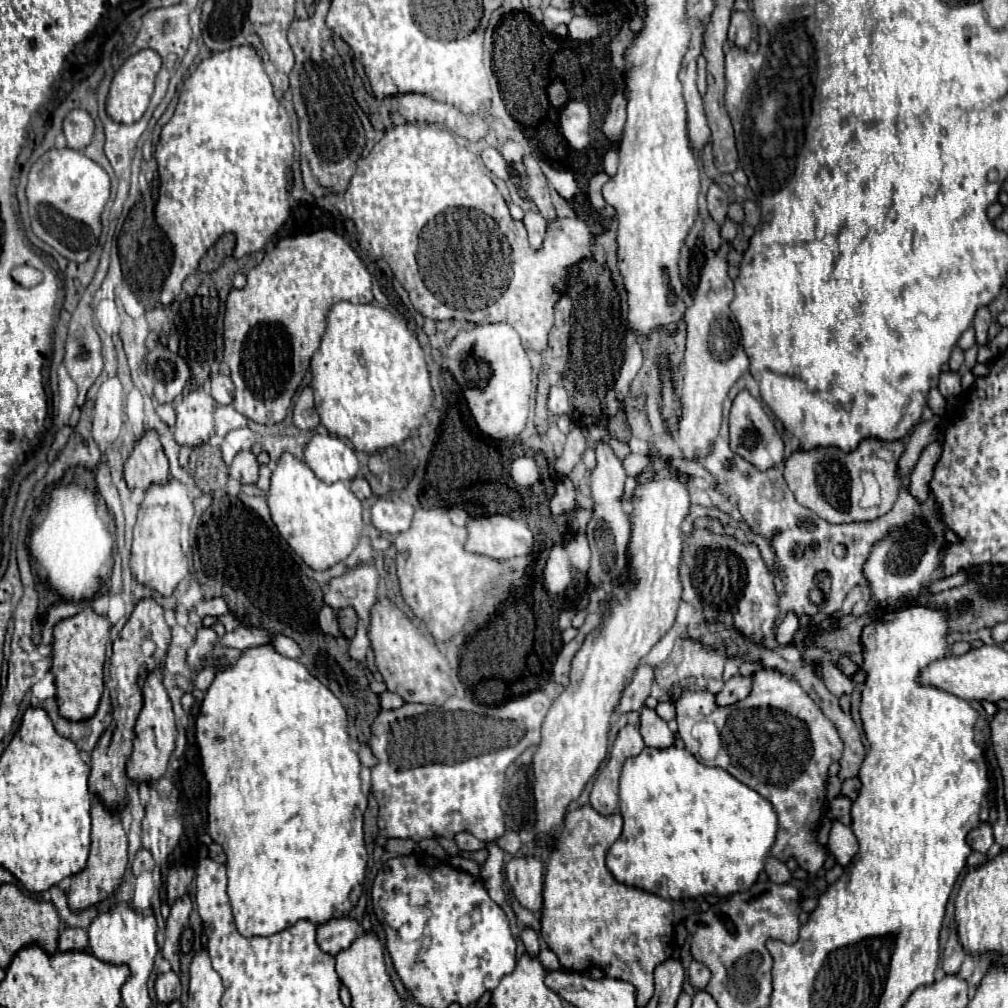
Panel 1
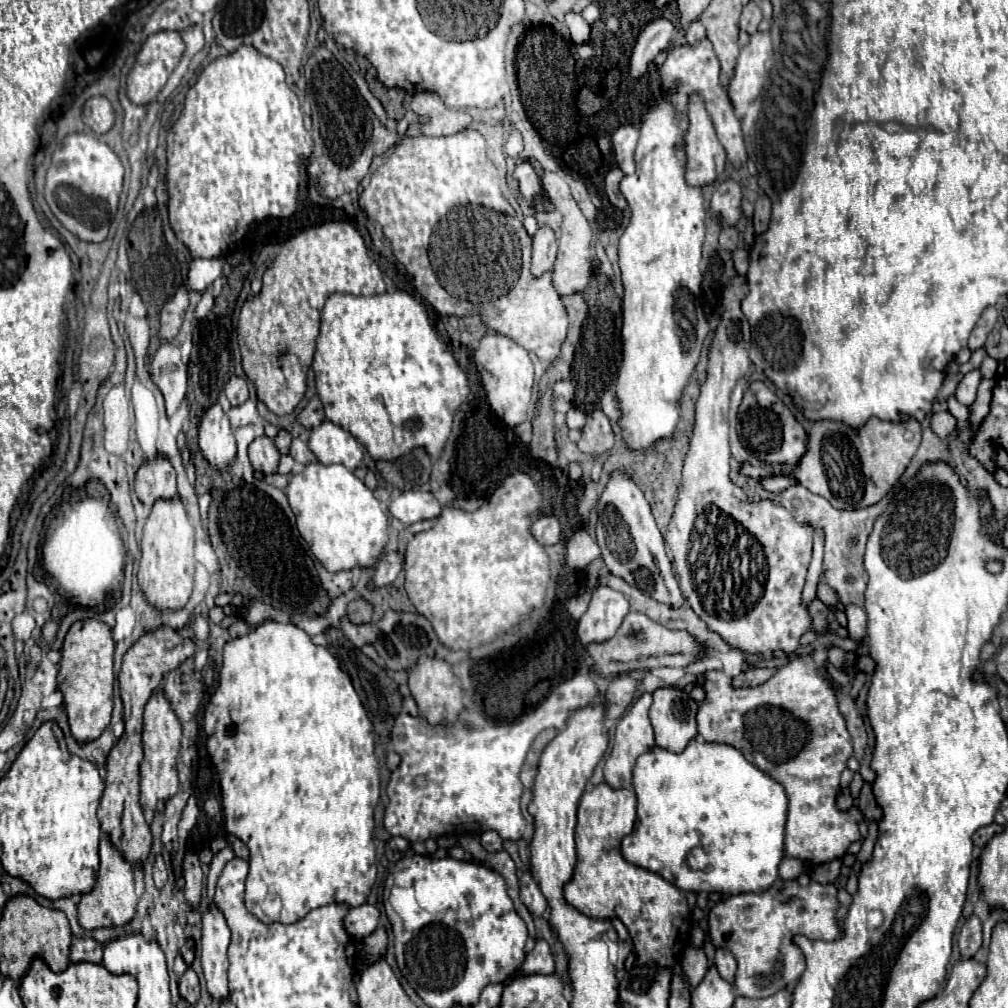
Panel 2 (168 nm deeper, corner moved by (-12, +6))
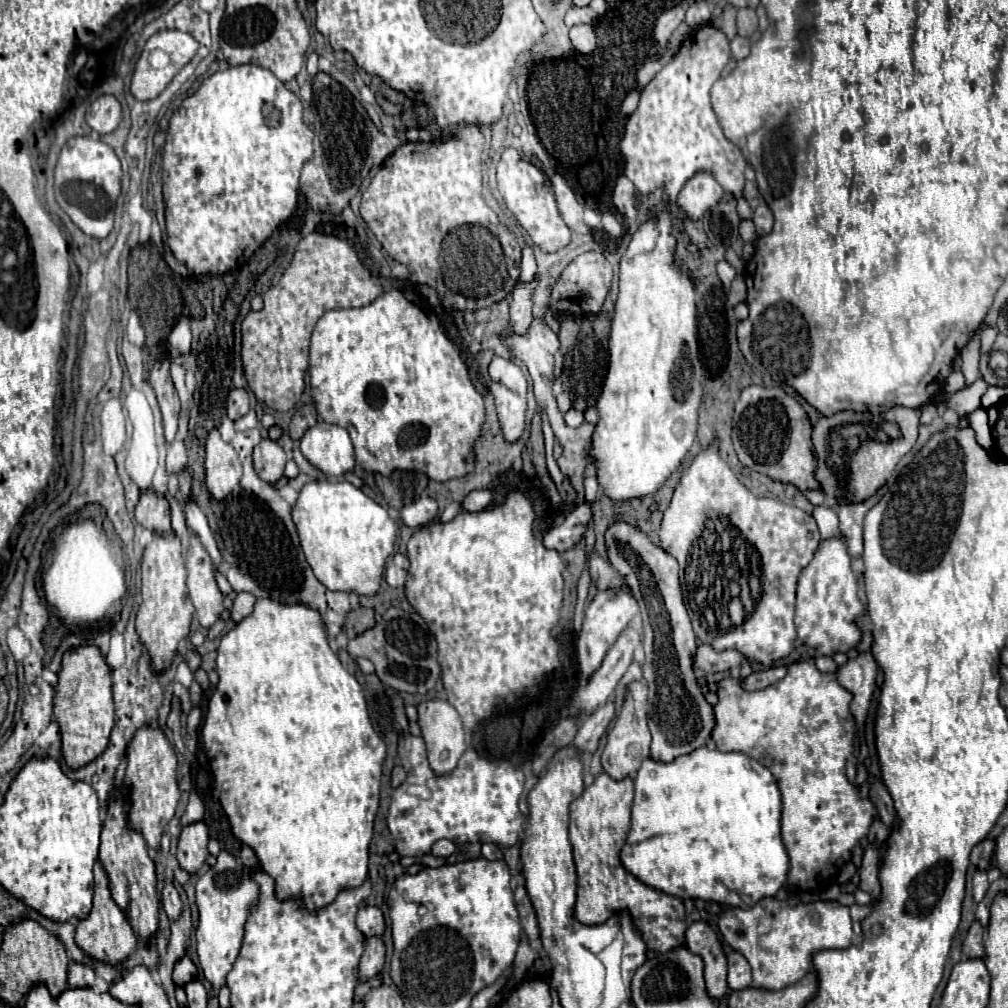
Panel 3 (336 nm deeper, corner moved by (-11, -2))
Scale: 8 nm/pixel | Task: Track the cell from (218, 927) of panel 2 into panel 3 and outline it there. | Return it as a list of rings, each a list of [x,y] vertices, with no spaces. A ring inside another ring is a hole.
[[[220,851],[216,865],[210,867],[196,883],[196,905],[200,911],[200,921],[196,927],[196,947],[204,977],[214,989],[226,985],[226,975],[230,973],[242,945],[248,909],[256,903],[256,897],[258,887],[250,879],[250,869],[240,865],[226,851]]]

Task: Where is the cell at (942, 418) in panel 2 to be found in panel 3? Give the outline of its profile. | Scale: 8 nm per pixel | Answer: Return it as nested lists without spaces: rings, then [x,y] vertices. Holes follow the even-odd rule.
[[[980,377],[968,389],[960,389],[948,399],[948,407],[944,413],[944,427],[954,427],[960,417],[966,417],[970,411],[980,407],[980,397],[988,389],[988,383]]]

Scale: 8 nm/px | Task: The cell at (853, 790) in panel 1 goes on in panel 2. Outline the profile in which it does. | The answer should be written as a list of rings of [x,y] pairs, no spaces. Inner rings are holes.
[[[865,783],[863,789],[861,789],[861,795],[859,795],[859,801],[857,801],[857,807],[863,811],[863,815],[867,819],[873,819],[873,821],[879,821],[883,817],[883,813],[877,813],[877,801],[873,797],[873,791],[871,791],[871,785]]]

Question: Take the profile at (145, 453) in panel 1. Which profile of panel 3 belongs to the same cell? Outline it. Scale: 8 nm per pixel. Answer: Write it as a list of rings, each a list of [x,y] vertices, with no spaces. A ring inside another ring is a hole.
[[[146,489],[140,495],[140,501],[136,505],[136,521],[158,533],[168,533],[170,531],[170,505],[164,495]]]

